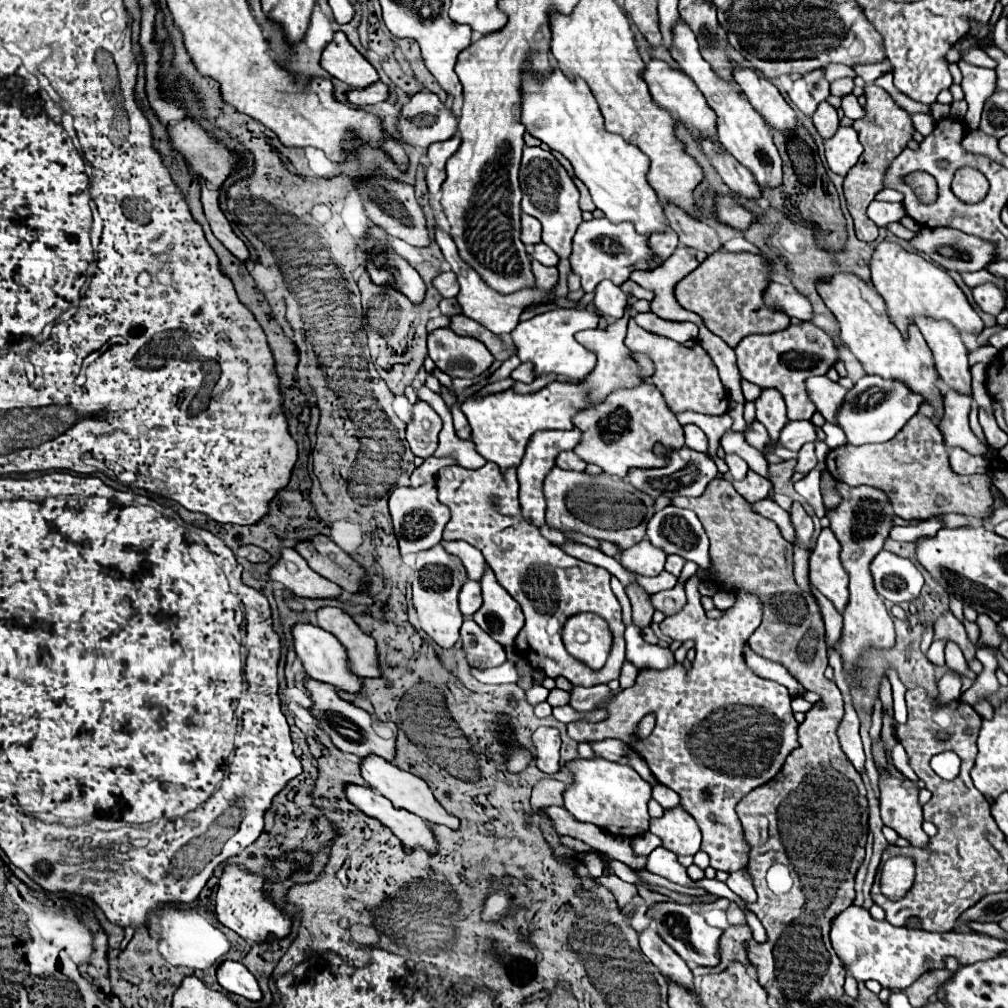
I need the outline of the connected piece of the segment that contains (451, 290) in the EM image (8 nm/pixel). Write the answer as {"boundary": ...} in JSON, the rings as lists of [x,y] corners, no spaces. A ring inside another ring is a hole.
{"boundary":[[[444,271],[434,279],[434,287],[440,291],[442,297],[456,297],[458,295],[458,281],[452,271]]]}

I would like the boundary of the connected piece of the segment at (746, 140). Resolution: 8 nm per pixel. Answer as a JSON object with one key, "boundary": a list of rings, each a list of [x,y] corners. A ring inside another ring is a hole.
{"boundary":[[[678,19],[674,23],[674,41],[670,43],[670,55],[680,65],[680,69],[696,83],[696,87],[706,97],[708,105],[716,113],[716,131],[718,141],[728,149],[730,155],[734,155],[746,169],[750,169],[762,187],[778,187],[782,183],[782,159],[778,155],[776,145],[772,143],[770,125],[764,121],[764,117],[750,105],[750,101],[742,95],[736,83],[728,83],[722,77],[714,73],[714,69],[702,59],[698,41],[692,33],[692,29]]]}

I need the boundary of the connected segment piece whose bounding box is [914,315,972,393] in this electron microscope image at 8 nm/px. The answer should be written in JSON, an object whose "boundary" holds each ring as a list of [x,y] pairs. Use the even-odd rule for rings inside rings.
{"boundary":[[[914,317],[914,323],[918,325],[920,333],[926,339],[926,345],[930,345],[930,351],[934,353],[934,365],[940,375],[940,379],[962,393],[970,393],[970,369],[966,359],[966,347],[960,341],[958,329],[950,325],[950,321],[934,321],[930,317]]]}

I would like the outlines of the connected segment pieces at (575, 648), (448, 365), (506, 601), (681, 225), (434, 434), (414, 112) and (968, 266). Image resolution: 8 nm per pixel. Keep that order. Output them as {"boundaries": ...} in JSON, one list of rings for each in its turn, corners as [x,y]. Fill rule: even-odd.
{"boundaries":[[[[574,615],[564,623],[562,641],[572,657],[598,671],[610,653],[612,631],[608,625],[592,625],[592,633],[594,637],[590,637],[590,625],[580,625],[578,615]]],[[[450,329],[428,335],[428,355],[450,377],[478,377],[494,363],[484,345],[474,345],[472,337],[460,337]]],[[[486,567],[480,585],[482,585],[484,605],[478,613],[474,613],[474,621],[486,633],[490,633],[490,637],[494,637],[494,641],[498,641],[502,649],[506,649],[508,661],[512,661],[510,655],[516,653],[514,641],[524,625],[522,609],[510,597],[510,593],[506,593],[506,589],[502,589],[502,585],[494,581],[494,573],[490,571],[490,567]]],[[[666,205],[664,215],[666,215],[670,227],[678,233],[682,245],[704,251],[706,255],[712,255],[722,249],[722,241],[718,239],[716,231],[708,223],[690,217],[688,213],[684,213],[682,209],[678,209],[674,205]]],[[[424,401],[414,405],[414,419],[406,429],[406,441],[416,457],[430,457],[438,447],[438,433],[442,429],[442,419]]],[[[422,91],[406,101],[398,127],[406,143],[430,147],[432,143],[454,137],[458,119],[434,93]]],[[[920,227],[910,241],[914,249],[926,253],[936,265],[954,271],[980,271],[994,261],[994,245],[974,235],[950,227]]]]}

